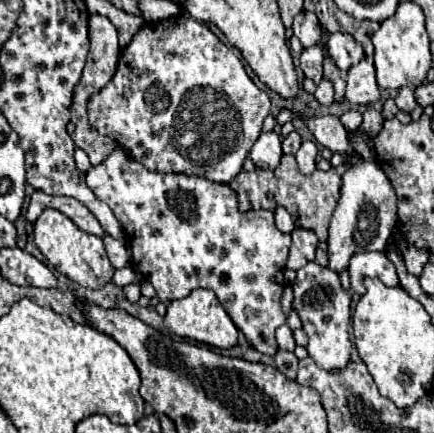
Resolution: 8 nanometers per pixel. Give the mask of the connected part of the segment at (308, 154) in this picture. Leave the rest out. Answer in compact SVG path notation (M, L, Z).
M303 141L301 149L297 151L295 159L299 165L299 171L303 175L311 175L315 171L315 155L317 155L317 147L313 141Z

